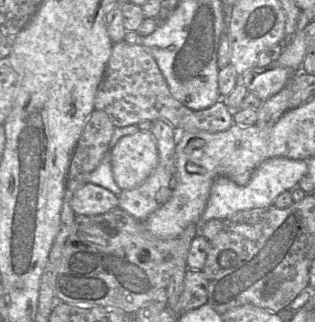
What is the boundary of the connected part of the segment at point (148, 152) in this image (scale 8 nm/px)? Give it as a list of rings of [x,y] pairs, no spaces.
[[[138,132],[118,140],[111,150],[111,166],[118,187],[131,190],[142,184],[159,162],[158,150],[150,132]]]

